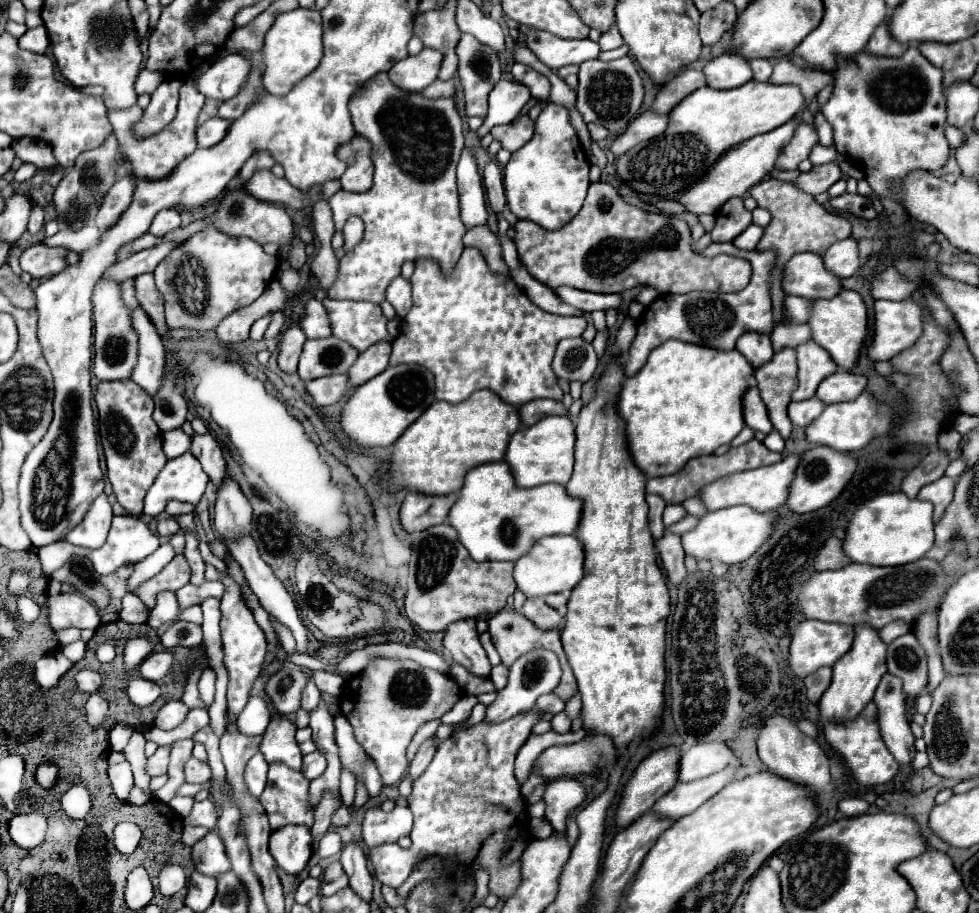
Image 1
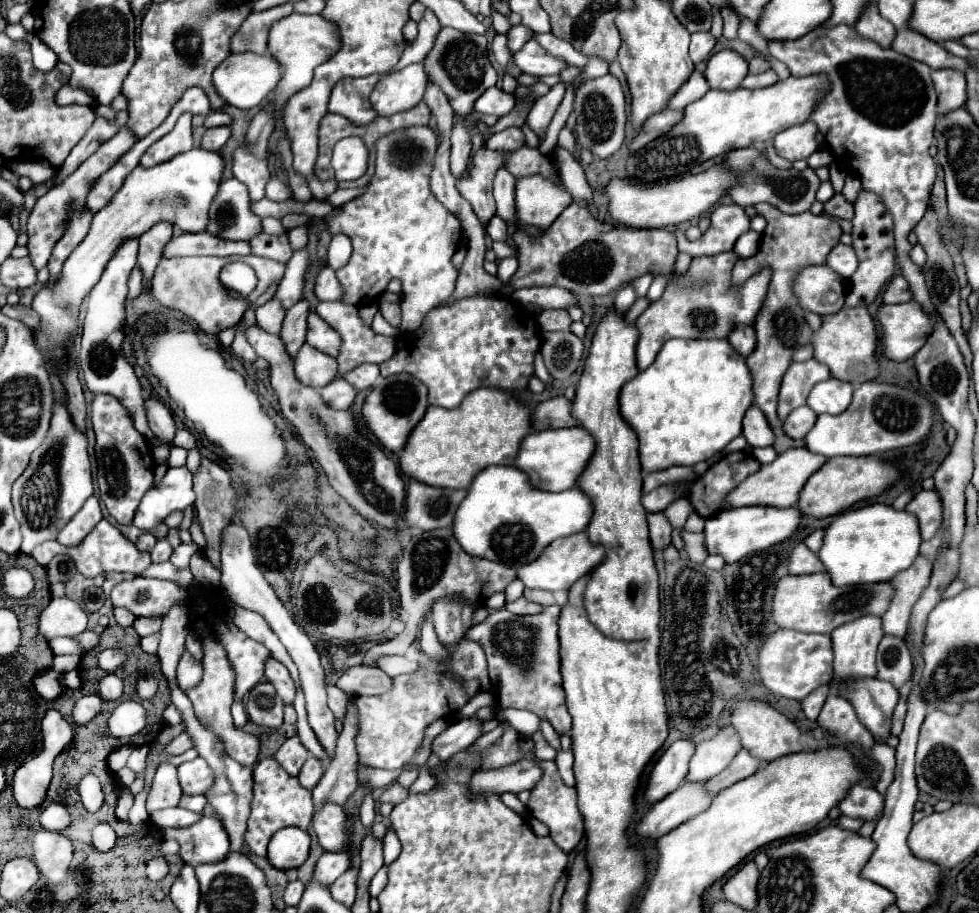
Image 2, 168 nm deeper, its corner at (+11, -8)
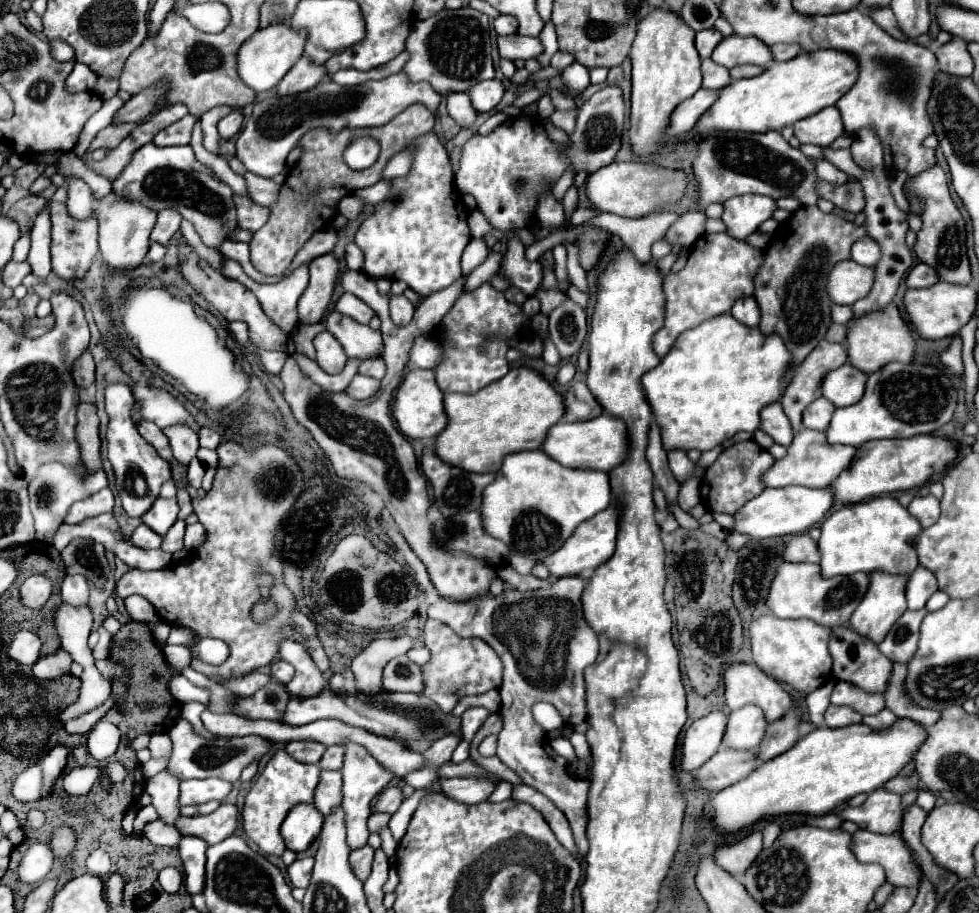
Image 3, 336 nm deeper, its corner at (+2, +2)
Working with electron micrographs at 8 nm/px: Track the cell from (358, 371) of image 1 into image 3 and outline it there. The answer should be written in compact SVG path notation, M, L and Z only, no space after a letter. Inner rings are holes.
M376 358L376 360L364 360L364 362L360 362L358 372L364 374L364 376L372 376L376 380L382 380L384 374L386 374L386 364L380 358Z

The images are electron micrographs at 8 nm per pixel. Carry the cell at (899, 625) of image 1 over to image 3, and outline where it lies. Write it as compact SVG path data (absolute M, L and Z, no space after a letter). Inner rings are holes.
M918 566L910 576L906 584L906 600L910 610L920 610L926 606L928 598L938 590L938 582L930 570L924 570Z

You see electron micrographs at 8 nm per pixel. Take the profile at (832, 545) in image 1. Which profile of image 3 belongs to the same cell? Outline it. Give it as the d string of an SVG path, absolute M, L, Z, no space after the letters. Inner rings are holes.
M798 534L792 536L792 540L786 544L784 562L820 562L818 546L808 534Z

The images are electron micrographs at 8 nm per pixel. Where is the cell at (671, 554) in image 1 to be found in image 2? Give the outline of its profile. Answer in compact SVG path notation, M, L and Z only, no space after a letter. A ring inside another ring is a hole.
M663 512L647 514L647 522L649 522L649 538L651 538L653 552L663 552L671 544L671 530L673 528L665 520Z

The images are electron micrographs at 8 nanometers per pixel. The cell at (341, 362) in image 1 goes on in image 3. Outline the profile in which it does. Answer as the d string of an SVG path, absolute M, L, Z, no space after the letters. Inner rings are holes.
M320 332L316 338L314 338L314 346L316 346L316 360L318 360L318 366L328 372L328 374L338 374L344 370L346 366L346 352L342 350L342 344L328 332Z

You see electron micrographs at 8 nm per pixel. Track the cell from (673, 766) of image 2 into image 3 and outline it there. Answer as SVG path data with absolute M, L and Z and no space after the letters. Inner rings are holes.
M714 710L692 722L682 744L682 770L694 772L718 752L722 734L726 732L726 718L724 712Z

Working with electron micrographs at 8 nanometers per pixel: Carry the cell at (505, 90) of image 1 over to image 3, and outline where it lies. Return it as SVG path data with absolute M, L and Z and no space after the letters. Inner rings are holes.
M484 80L484 82L478 82L476 86L470 86L466 94L470 96L470 102L474 104L476 112L490 112L502 100L504 86L498 80Z

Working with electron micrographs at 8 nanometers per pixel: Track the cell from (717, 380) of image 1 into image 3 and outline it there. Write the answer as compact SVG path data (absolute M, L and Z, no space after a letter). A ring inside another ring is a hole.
M720 314L702 322L698 328L686 330L672 346L670 354L662 362L644 374L642 386L652 406L654 418L660 424L662 442L666 450L712 450L730 440L738 432L756 432L760 428L760 410L772 402L778 402L788 376L792 374L792 354L780 336L760 334L758 328L748 328L732 314Z

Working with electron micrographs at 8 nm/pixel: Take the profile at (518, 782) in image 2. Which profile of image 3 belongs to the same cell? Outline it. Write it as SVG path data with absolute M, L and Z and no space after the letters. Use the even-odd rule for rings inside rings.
M440 778L442 794L462 804L478 804L484 802L494 786L482 778Z

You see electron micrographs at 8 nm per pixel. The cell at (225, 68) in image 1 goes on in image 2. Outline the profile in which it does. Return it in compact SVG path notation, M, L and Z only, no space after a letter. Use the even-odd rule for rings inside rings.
M231 54L229 58L225 58L213 72L213 86L217 88L219 96L235 106L235 108L255 108L259 106L267 94L277 86L281 78L281 70L277 60L273 60L269 54Z

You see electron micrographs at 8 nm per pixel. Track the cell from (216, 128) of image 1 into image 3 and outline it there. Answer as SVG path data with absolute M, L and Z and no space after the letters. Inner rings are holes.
M232 110L226 118L222 118L218 122L218 132L220 132L220 138L224 140L230 140L234 138L240 130L242 130L242 122L244 122L244 116L240 110Z

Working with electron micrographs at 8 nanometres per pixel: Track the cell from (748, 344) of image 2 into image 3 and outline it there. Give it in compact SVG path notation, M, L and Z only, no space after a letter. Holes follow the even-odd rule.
M750 296L750 298L738 298L738 302L734 302L730 314L738 322L742 322L742 324L746 324L750 328L756 328L758 322L760 322L760 310L758 310L758 304L754 302L754 296Z

